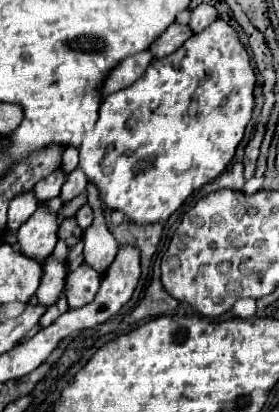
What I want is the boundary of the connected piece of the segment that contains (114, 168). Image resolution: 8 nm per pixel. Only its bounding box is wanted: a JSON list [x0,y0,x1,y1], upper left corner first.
[79,20,257,222]

